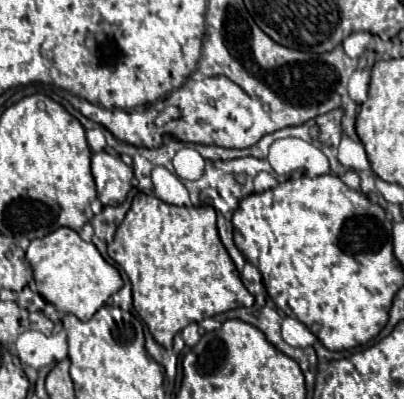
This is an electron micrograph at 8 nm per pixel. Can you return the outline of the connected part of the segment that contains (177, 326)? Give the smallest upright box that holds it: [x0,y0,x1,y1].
[108,193,254,349]

